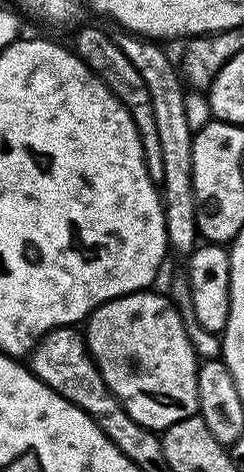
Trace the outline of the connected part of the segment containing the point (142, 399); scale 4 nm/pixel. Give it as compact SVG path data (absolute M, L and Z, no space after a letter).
M153 292L125 294L110 302L104 302L89 315L83 326L89 355L97 363L109 391L121 401L121 407L148 430L164 432L171 424L187 420L198 413L197 368L199 359L193 351L185 324L177 313L176 305L168 297Z

